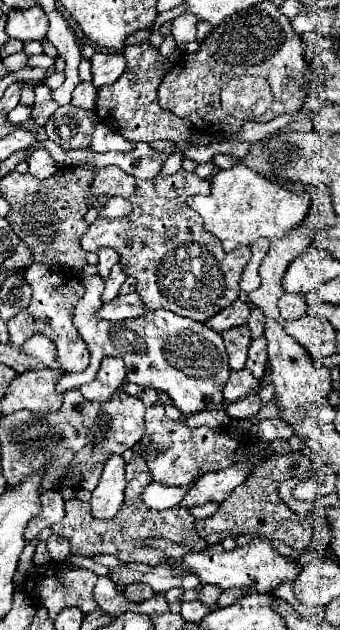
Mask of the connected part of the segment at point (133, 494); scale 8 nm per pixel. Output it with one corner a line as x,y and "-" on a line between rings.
135,453
131,463
127,463
127,487
125,487
125,501
119,513
113,519
99,521
91,515
89,503
81,503
79,499
71,499
65,503
65,517
61,523
53,525
53,533
63,535
71,541
71,553
93,557
93,555
115,555
125,563
145,563
145,565
159,565
163,563
163,551
155,551
153,547
145,547
145,539
169,539
173,543
191,547
191,551
203,551
207,543
195,531
195,517
189,513
187,507
171,507
171,509
149,509
143,501
143,491
151,483
151,473
147,471
147,463
143,455

